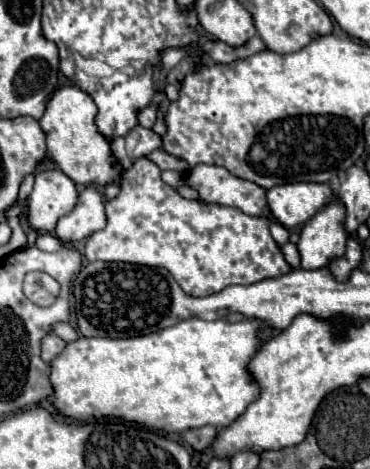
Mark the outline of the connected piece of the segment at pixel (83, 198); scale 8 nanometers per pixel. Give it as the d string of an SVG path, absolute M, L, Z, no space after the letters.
M87 186L77 200L77 206L59 218L55 236L63 244L79 242L93 232L101 230L105 226L105 210L103 210L103 196L93 186Z

